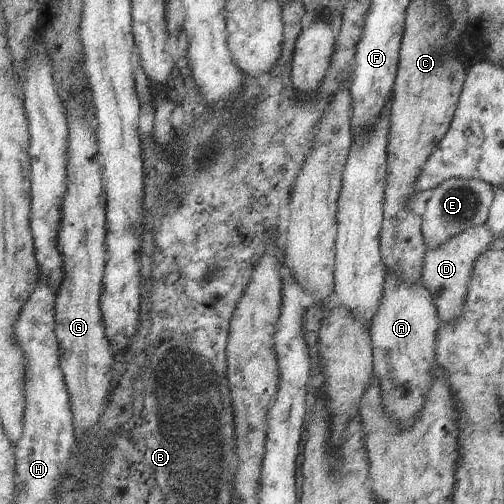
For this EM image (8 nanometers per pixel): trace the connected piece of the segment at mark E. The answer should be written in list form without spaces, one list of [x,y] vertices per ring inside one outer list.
[[[451,178],[441,182],[432,189],[426,211],[422,218],[422,234],[426,241],[426,247],[437,248],[439,244],[451,240],[453,236],[465,232],[473,226],[487,225],[491,204],[494,200],[495,188],[483,180],[469,180],[463,178]]]

